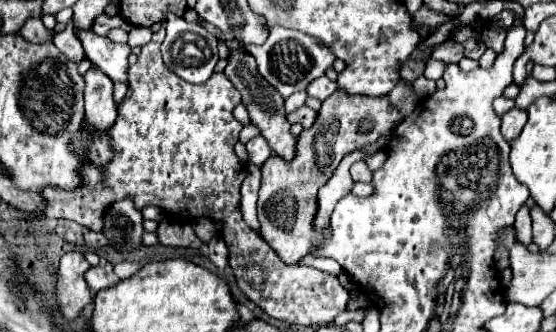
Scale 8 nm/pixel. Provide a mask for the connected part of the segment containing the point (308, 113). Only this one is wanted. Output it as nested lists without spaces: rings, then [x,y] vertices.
[[[301,107],[299,111],[291,113],[291,123],[301,123],[305,129],[311,129],[317,121],[317,111],[313,111],[311,107]]]

